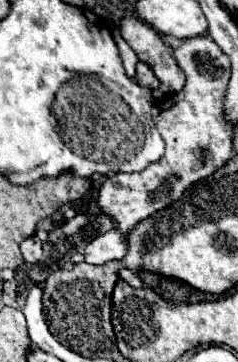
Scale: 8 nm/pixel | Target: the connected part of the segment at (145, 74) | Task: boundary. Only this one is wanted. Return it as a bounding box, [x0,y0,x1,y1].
[137,61,161,89]

